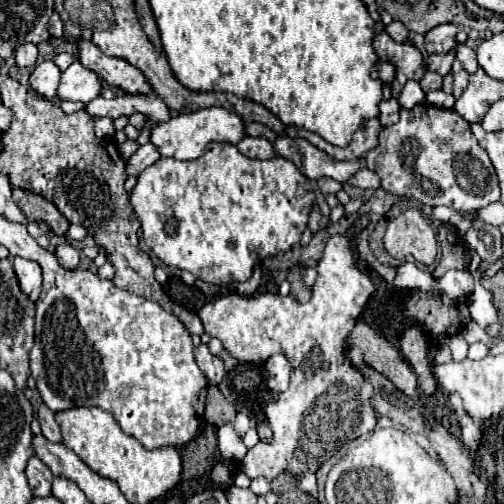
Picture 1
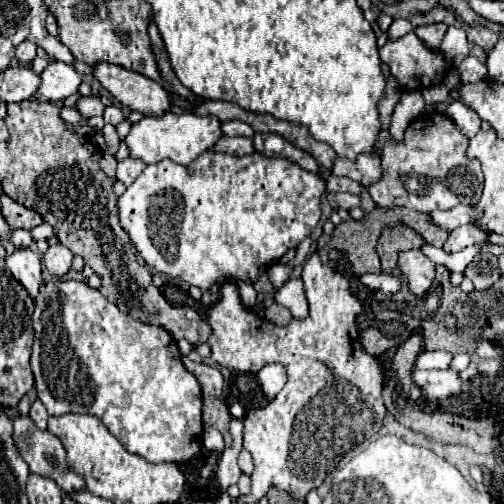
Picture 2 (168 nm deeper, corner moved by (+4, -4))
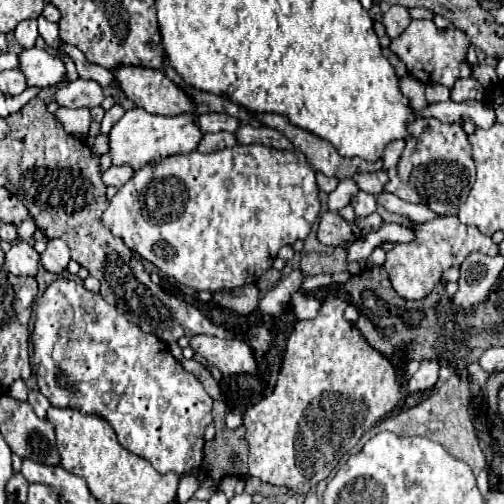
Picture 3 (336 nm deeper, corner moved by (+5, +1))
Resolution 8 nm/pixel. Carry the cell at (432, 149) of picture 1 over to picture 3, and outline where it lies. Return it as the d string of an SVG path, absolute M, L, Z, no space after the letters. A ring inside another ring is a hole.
M418 119L408 125L406 147L400 161L388 169L390 181L384 191L398 195L408 203L424 203L440 215L454 215L468 197L476 179L472 145L458 123L442 123L438 119Z

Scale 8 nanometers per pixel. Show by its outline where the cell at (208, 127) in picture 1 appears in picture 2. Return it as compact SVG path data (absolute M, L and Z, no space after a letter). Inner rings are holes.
M167 112L161 118L141 118L139 122L131 124L129 134L125 136L125 144L129 148L129 156L139 158L145 164L155 164L163 158L169 158L177 164L189 164L221 138L219 124L221 122L215 116L197 116L193 112Z

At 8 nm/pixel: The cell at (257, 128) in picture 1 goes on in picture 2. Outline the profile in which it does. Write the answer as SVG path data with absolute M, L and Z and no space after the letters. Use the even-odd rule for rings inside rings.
M231 120L231 122L223 122L221 124L221 132L225 136L247 136L247 138L253 138L253 128L241 120Z

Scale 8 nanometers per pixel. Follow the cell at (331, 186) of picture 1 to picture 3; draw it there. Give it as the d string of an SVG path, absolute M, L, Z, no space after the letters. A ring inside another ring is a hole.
M358 191L358 193L352 197L350 205L354 207L354 211L356 211L358 217L366 217L366 215L370 215L370 213L376 211L376 199L374 199L374 195L364 193L364 191Z

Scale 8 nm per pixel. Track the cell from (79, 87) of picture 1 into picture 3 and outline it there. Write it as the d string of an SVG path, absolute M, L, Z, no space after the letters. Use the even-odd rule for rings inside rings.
M24 49L20 53L20 71L26 75L28 85L40 89L54 87L66 81L66 65L58 55L50 55L44 49Z

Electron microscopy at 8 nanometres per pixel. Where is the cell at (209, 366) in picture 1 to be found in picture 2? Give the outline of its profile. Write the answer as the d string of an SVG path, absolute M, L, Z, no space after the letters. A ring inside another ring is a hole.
M187 356L181 358L185 368L195 374L195 378L199 380L201 388L203 388L203 394L205 396L213 396L213 398L219 398L221 396L221 386L223 386L223 376L217 368L211 368L207 364L197 364L197 362L191 362Z

